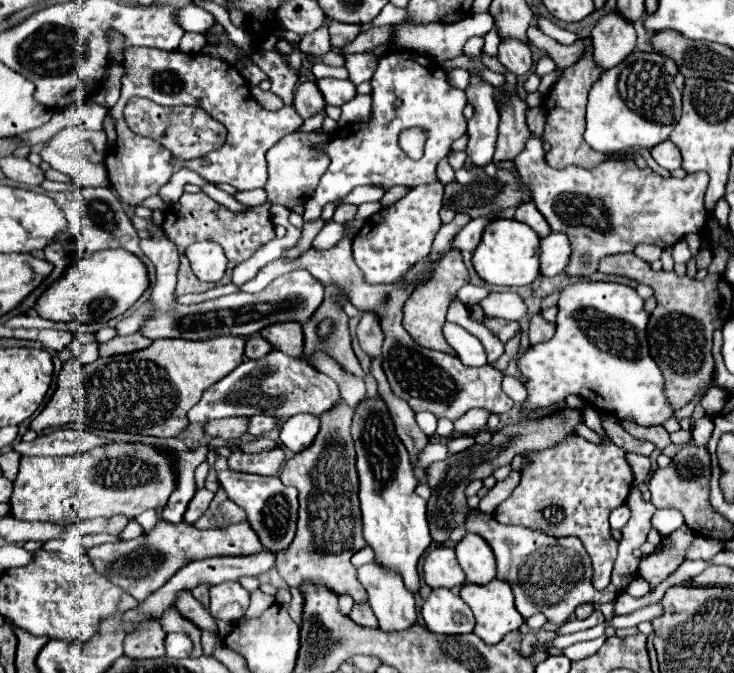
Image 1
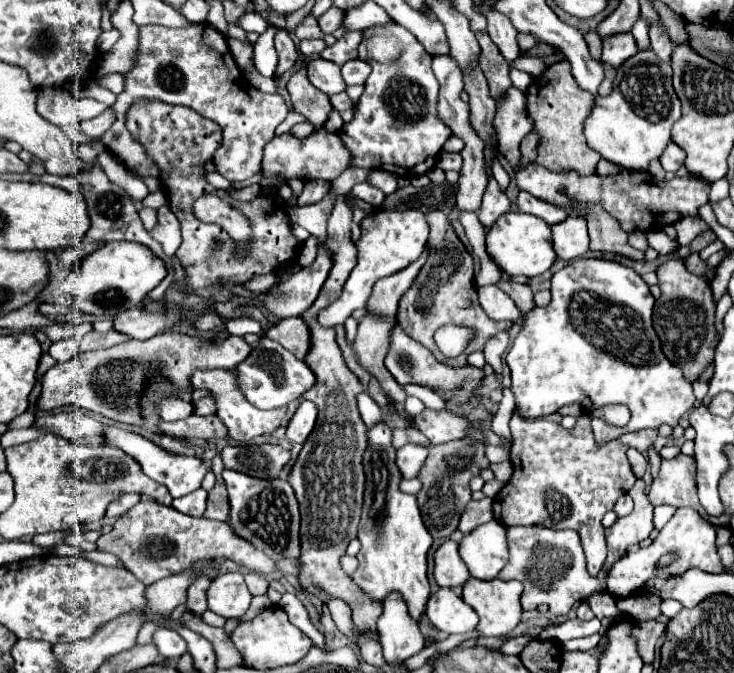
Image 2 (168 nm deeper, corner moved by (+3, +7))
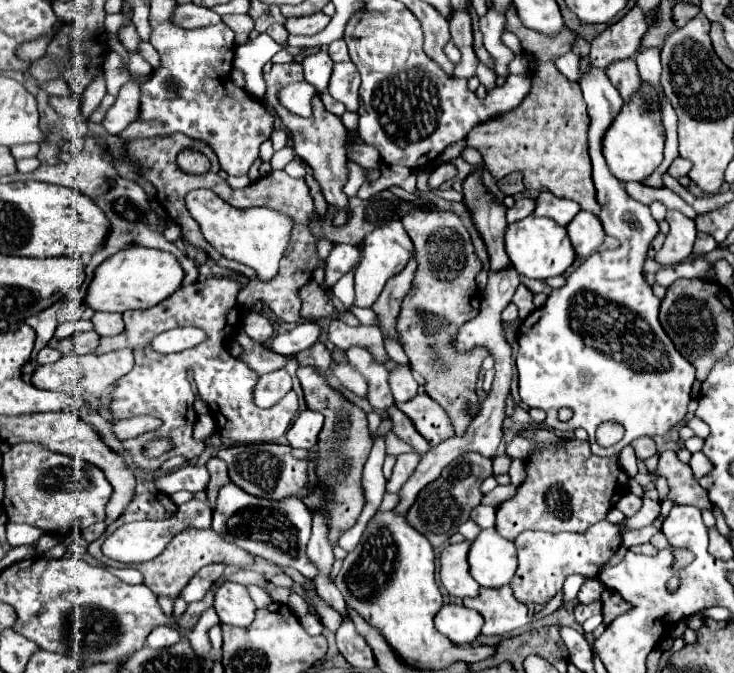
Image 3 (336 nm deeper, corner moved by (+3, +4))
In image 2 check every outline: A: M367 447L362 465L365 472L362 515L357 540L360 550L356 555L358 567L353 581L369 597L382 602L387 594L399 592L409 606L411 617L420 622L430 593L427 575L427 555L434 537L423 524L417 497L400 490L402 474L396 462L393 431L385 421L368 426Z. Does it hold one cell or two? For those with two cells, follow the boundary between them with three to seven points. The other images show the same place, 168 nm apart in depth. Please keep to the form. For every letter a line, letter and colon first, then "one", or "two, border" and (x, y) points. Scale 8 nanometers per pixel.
A: one

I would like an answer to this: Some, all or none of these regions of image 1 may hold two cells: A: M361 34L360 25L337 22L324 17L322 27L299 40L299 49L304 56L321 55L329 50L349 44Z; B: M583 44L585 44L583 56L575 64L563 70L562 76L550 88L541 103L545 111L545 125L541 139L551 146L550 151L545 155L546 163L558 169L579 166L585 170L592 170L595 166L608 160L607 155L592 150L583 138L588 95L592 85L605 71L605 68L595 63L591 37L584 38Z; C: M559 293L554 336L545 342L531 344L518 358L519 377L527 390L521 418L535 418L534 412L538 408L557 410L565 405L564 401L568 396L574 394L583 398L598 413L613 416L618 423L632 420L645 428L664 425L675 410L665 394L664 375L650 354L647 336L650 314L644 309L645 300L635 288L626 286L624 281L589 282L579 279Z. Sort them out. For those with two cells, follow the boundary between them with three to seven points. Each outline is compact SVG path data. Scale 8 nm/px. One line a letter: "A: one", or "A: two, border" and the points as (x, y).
A: two, border (330, 21), (328, 23), (328, 37), (333, 49)
B: one
C: one

